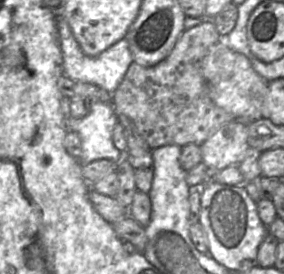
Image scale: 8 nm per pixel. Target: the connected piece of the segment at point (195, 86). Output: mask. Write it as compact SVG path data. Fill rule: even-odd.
M211 19L202 22L190 29L184 30L177 39L171 52L154 66L141 66L132 61L121 83L112 94L112 106L117 114L126 115L135 124L139 135L153 150L163 145L184 145L194 143L201 145L221 125L233 121L235 118L221 107L217 106L209 95L209 85L202 73L202 62L210 48L223 38L218 33Z

